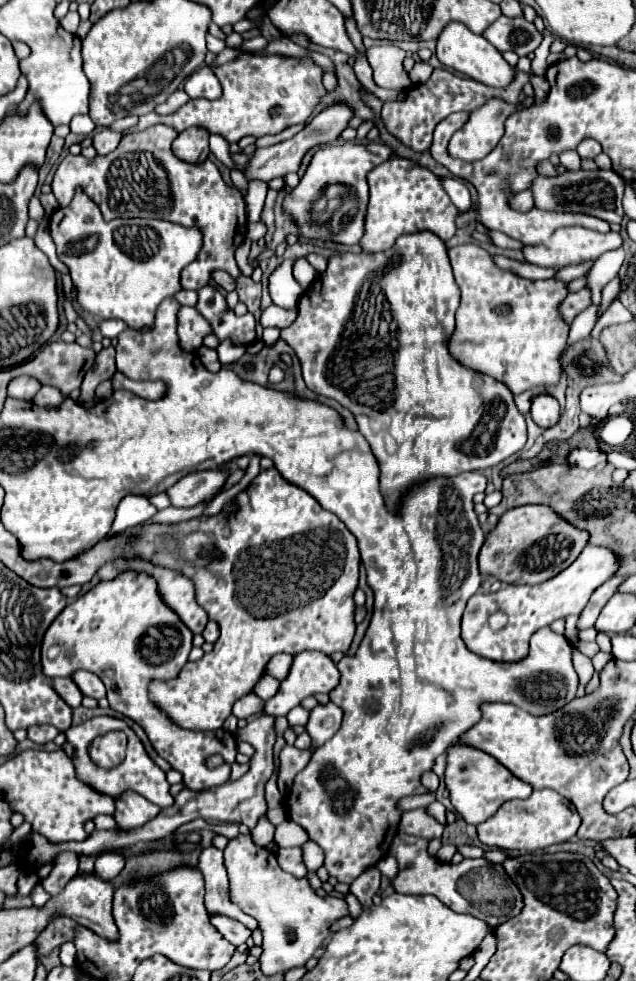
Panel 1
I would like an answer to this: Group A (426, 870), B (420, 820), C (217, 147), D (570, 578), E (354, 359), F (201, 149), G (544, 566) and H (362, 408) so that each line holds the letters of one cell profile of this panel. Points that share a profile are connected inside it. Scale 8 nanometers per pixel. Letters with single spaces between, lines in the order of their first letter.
A
B
C
D
E H
F
G

